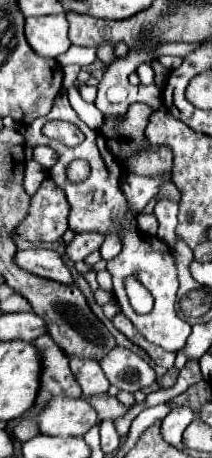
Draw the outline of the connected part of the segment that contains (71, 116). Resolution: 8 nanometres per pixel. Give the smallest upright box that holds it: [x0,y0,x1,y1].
[20,90,190,352]

